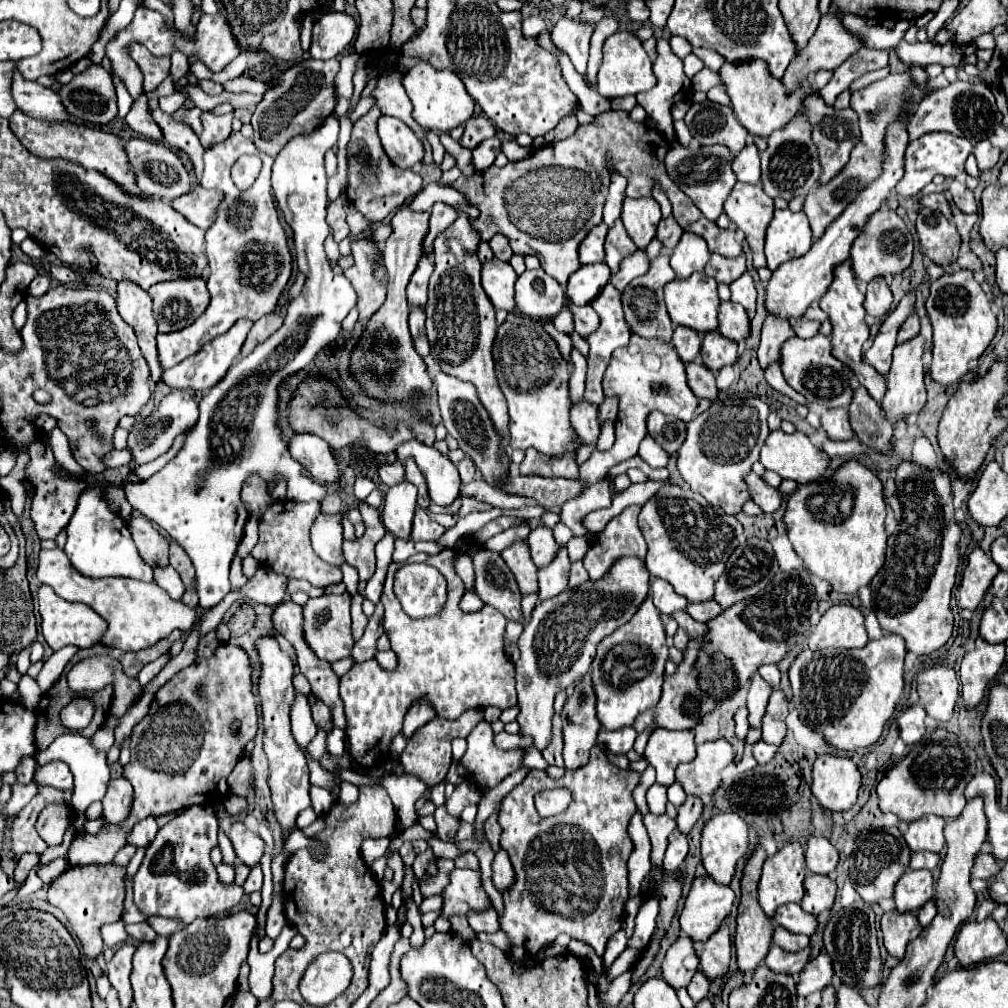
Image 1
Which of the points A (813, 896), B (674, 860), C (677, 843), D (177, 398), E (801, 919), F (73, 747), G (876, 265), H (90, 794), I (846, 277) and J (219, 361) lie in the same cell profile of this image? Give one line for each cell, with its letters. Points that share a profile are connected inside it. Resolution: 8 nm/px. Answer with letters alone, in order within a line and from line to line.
A
B C
D
E
F H
G
I
J

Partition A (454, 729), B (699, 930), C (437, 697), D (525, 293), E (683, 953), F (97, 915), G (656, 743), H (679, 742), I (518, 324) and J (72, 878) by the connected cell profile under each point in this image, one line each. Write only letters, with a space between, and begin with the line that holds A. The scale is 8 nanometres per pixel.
A
B
C
D
E
F J
G H
I

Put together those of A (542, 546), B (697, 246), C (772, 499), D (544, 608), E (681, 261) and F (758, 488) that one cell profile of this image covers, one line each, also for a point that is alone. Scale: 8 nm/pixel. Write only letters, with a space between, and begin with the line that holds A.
A
B E
C F
D

